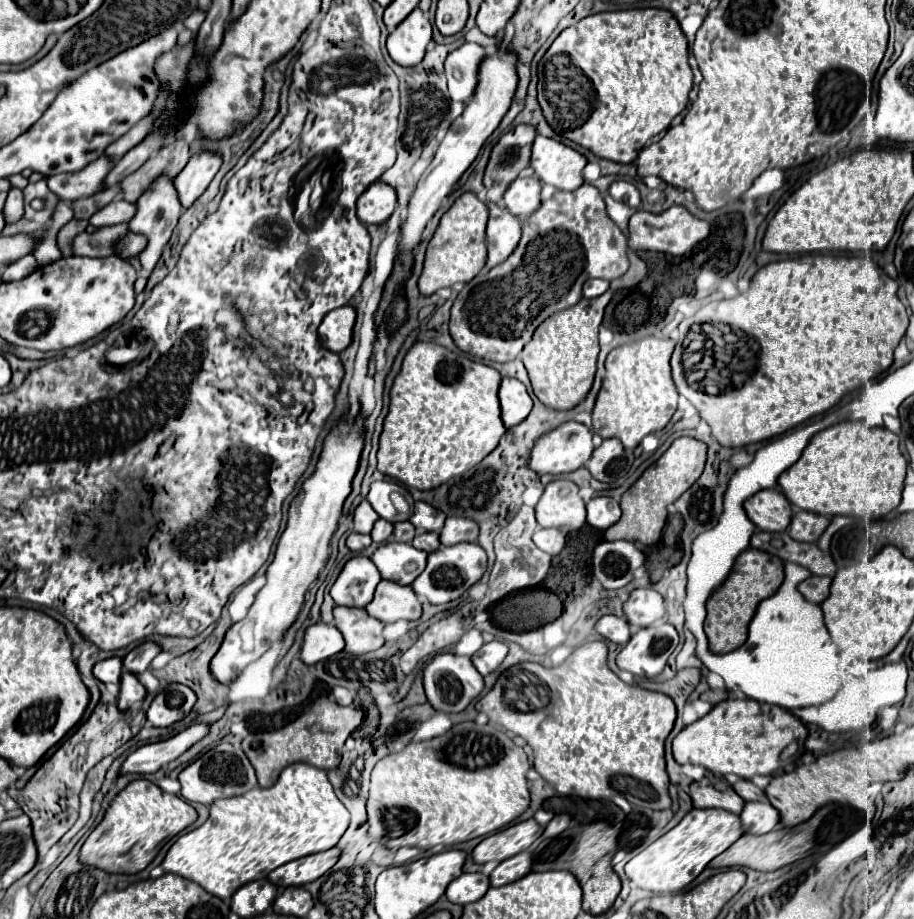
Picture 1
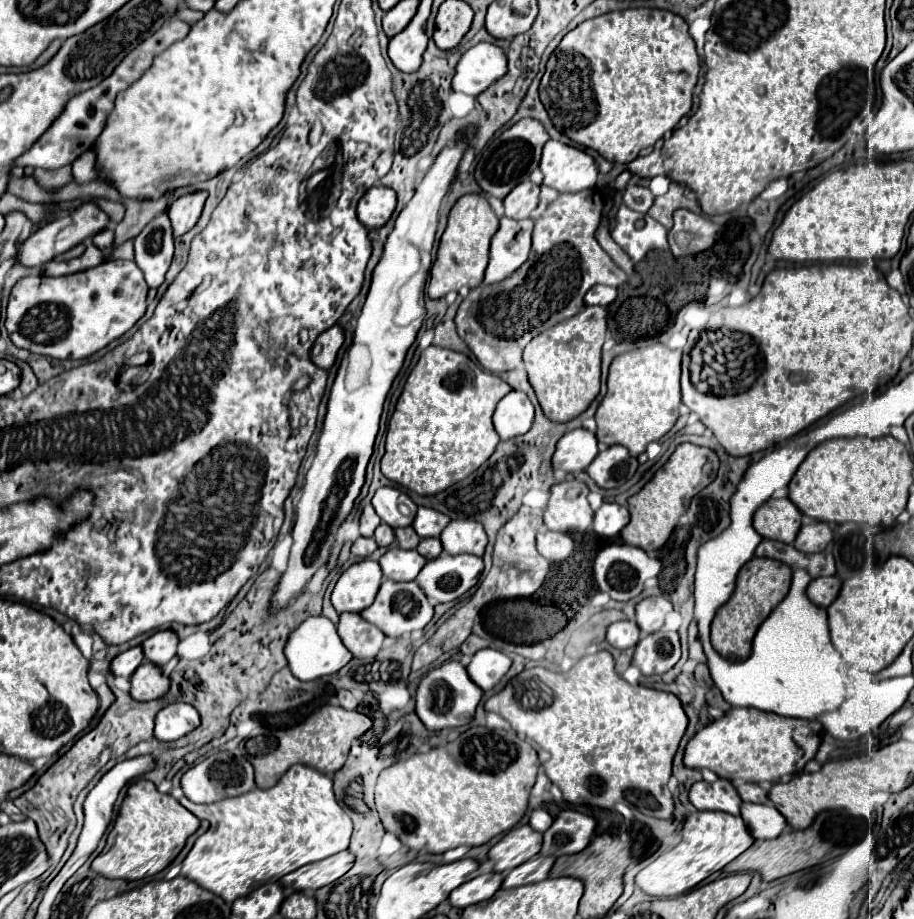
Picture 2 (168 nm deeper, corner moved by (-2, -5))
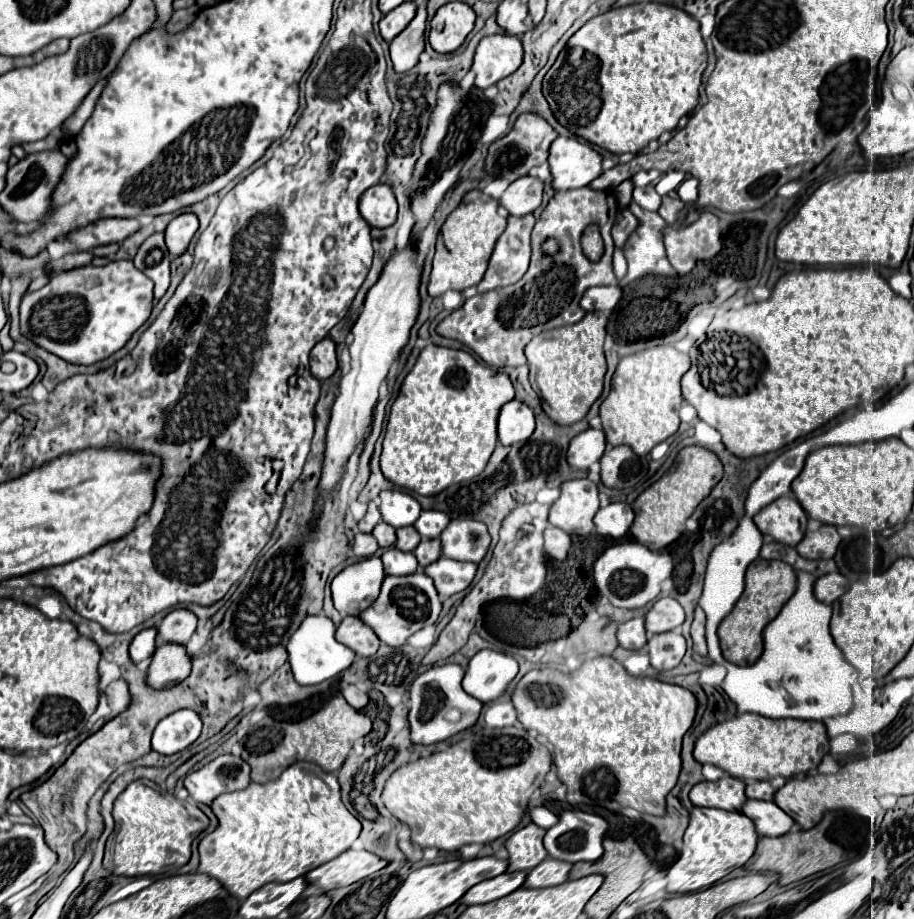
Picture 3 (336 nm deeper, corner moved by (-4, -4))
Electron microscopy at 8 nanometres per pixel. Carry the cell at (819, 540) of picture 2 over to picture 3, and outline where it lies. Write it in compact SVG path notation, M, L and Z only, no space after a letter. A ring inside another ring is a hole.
M821 526L815 532L807 532L805 538L797 544L797 552L809 560L823 560L833 558L835 550L841 542L835 526Z

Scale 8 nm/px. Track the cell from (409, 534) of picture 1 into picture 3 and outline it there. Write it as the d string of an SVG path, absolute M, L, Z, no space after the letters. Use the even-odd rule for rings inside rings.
M413 526L407 528L397 528L397 540L395 540L395 548L403 550L403 552L413 552L415 546L421 542L419 532Z

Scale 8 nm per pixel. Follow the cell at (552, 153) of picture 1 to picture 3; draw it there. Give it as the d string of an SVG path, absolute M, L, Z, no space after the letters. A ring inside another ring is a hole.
M563 136L551 144L549 166L555 190L583 188L603 172L599 152L585 142Z

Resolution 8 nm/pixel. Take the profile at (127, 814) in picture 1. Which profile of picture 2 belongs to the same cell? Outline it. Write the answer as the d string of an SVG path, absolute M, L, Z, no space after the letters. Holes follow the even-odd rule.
M147 779L135 781L121 805L113 831L107 837L105 849L91 861L91 869L107 879L143 879L163 871L183 849L187 837L195 833L199 819L189 813L171 795L163 795Z

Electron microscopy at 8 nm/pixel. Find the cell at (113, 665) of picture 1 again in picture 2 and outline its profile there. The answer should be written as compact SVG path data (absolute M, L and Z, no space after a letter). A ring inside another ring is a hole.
M131 647L125 653L117 655L111 661L111 675L113 677L131 677L133 671L143 663L143 651L141 647Z

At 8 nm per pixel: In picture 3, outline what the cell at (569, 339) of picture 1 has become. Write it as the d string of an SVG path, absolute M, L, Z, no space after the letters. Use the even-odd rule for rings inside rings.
M587 312L577 324L541 332L525 346L525 356L531 366L533 390L539 394L545 414L561 426L583 420L591 404L603 392L603 376L607 372L603 356L603 342L607 334L605 326L605 312ZM571 362L573 370L569 370Z

